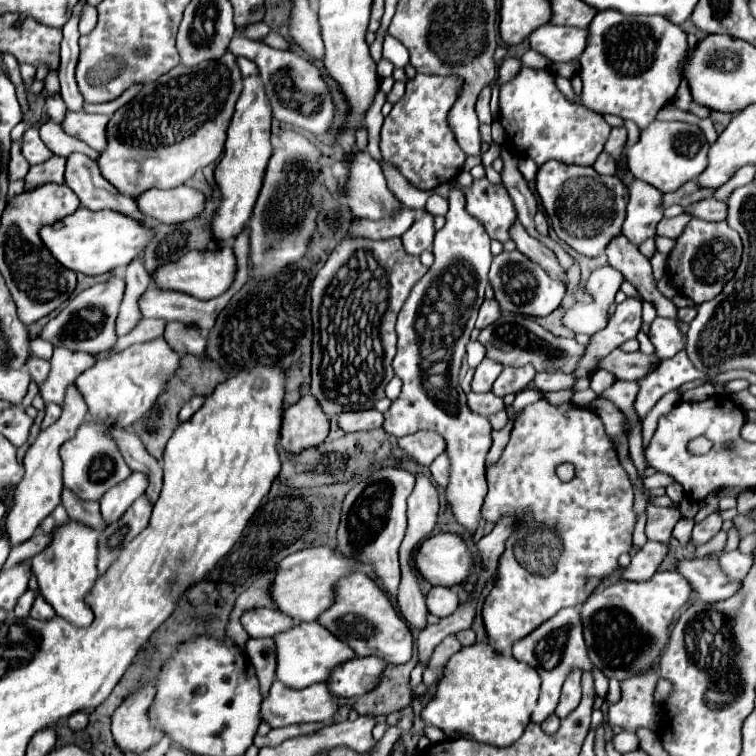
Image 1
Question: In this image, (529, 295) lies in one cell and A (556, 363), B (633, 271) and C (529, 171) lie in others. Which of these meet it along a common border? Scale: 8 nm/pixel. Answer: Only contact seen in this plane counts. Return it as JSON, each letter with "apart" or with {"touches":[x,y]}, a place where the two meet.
{"A":{"touches":[518,313]},"B":"apart","C":"apart"}

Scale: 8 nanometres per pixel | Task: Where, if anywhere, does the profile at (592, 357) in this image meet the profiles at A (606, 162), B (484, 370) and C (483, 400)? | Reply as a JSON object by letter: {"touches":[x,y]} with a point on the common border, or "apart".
{"A":"apart","B":"apart","C":"apart"}

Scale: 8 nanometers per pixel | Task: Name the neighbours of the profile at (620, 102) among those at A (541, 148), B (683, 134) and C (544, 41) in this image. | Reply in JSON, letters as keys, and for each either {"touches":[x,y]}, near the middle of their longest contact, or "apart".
{"A":{"touches":[591,108]},"B":{"touches":[649,124]},"C":{"touches":[585,43]}}

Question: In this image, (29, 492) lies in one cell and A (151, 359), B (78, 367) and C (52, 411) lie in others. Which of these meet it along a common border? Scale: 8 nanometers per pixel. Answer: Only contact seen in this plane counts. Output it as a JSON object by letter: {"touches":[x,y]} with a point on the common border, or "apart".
{"A":{"touches":[83,398]},"B":{"touches":[65,393]},"C":{"touches":[56,420]}}

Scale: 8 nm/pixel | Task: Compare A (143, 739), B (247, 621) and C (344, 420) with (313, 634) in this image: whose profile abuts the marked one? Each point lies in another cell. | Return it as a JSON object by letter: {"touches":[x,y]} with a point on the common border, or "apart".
{"A":"apart","B":{"touches":[285,630]},"C":"apart"}

